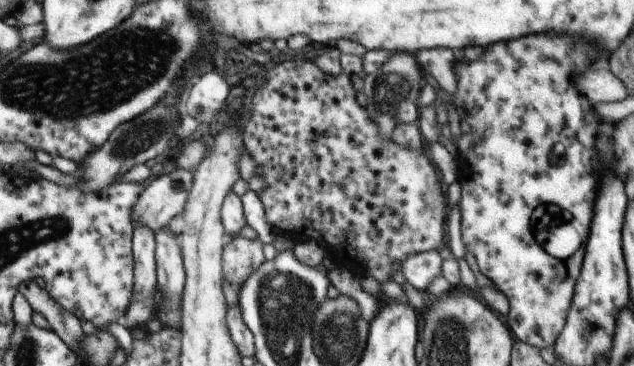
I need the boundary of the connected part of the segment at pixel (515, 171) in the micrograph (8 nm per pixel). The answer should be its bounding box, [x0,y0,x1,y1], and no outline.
[451,35,610,349]

